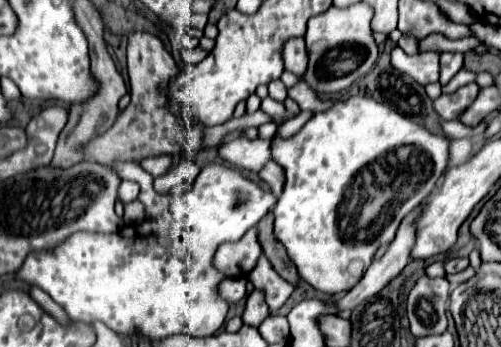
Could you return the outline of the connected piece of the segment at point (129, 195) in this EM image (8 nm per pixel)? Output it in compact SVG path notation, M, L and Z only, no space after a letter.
M121 181L119 185L119 199L121 203L131 203L139 195L139 185L135 181Z

